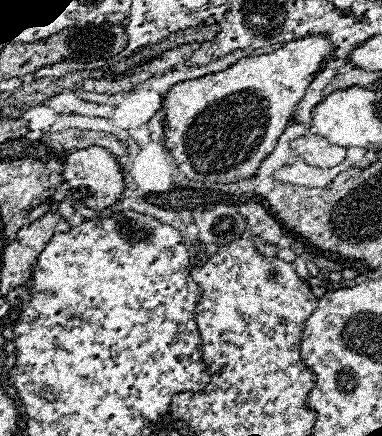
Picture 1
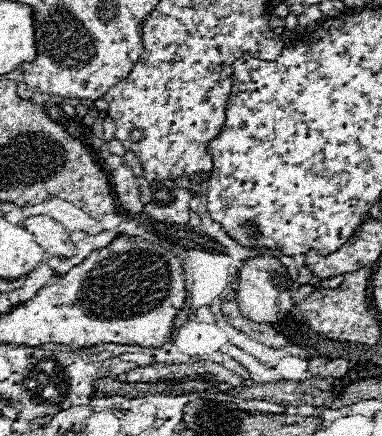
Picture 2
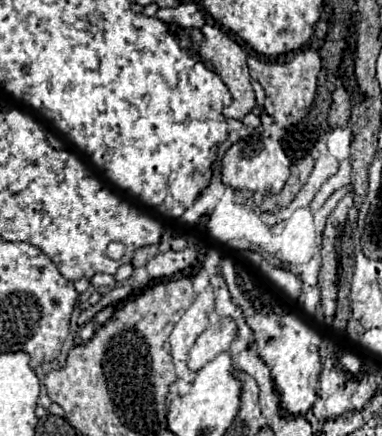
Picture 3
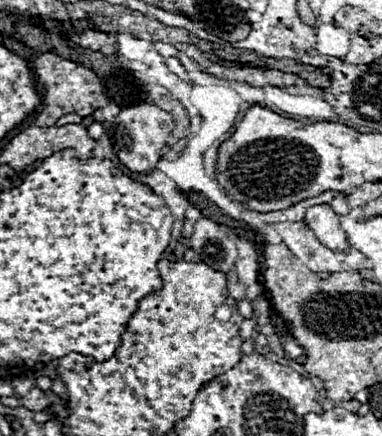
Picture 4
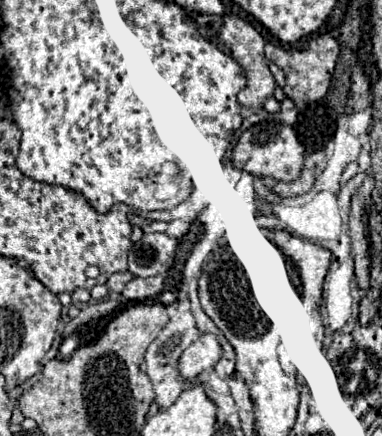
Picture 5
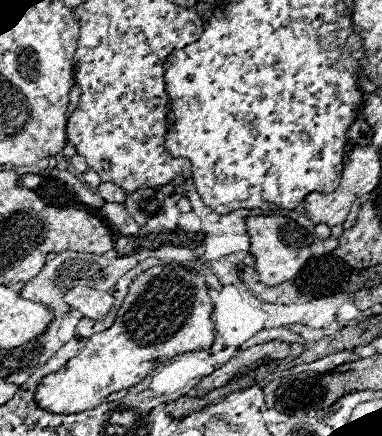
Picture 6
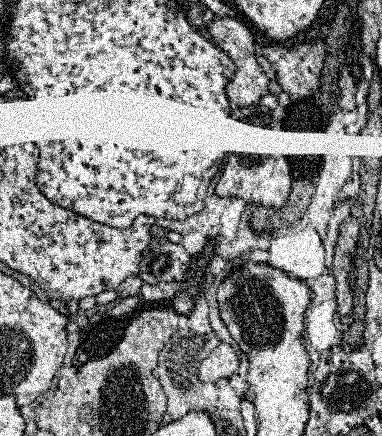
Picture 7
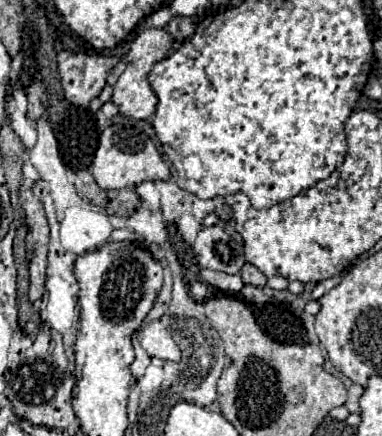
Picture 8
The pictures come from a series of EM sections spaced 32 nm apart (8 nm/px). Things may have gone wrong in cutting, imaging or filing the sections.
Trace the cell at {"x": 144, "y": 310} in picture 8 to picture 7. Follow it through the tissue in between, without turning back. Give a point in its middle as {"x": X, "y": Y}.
{"x": 263, "y": 307}

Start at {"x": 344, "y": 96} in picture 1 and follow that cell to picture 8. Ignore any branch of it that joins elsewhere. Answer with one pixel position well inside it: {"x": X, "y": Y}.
{"x": 192, "y": 431}

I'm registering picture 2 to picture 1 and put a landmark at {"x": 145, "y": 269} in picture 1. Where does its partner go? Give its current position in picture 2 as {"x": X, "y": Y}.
{"x": 253, "y": 188}

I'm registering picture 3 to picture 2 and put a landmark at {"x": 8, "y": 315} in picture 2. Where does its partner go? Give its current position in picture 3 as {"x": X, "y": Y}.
{"x": 284, "y": 393}

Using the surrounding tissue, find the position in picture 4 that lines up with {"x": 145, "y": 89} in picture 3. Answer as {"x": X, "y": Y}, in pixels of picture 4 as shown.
{"x": 43, "y": 228}

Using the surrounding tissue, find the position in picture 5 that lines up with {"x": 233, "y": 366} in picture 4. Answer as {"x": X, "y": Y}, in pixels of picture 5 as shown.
{"x": 46, "y": 288}

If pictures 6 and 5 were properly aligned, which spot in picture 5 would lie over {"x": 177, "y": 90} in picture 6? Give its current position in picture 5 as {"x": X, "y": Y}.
{"x": 53, "y": 178}

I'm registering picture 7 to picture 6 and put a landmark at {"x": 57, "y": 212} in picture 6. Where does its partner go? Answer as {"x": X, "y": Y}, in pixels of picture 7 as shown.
{"x": 121, "y": 344}

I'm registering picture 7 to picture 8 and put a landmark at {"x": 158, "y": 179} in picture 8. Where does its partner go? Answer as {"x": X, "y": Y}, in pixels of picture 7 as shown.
{"x": 223, "y": 198}

